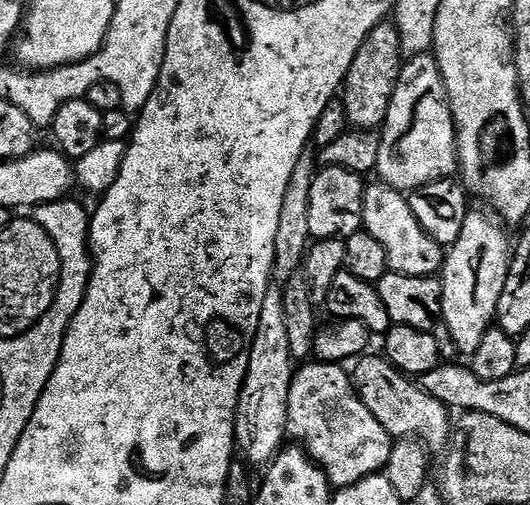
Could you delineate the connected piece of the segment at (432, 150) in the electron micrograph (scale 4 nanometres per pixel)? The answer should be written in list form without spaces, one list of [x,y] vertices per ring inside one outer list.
[[[431,53],[417,54],[403,63],[404,79],[396,83],[380,137],[375,173],[385,186],[411,192],[431,182],[452,178],[458,170],[456,125],[440,69]]]

